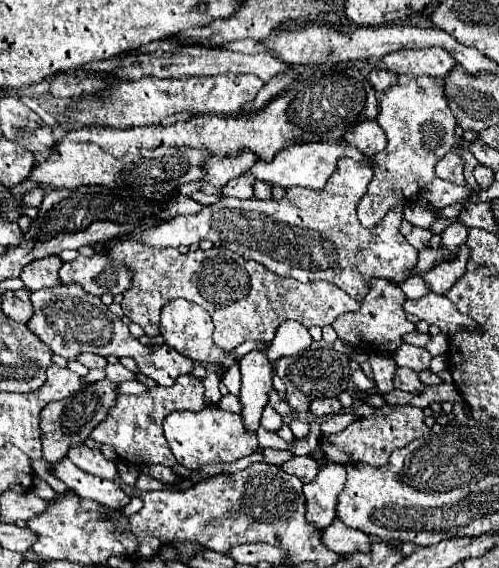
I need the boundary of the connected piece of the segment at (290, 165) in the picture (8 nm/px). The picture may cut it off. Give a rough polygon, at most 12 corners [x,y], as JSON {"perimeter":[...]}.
{"perimeter":[[345,141],[301,143],[253,177],[271,185],[323,189],[341,157],[367,163]]}

